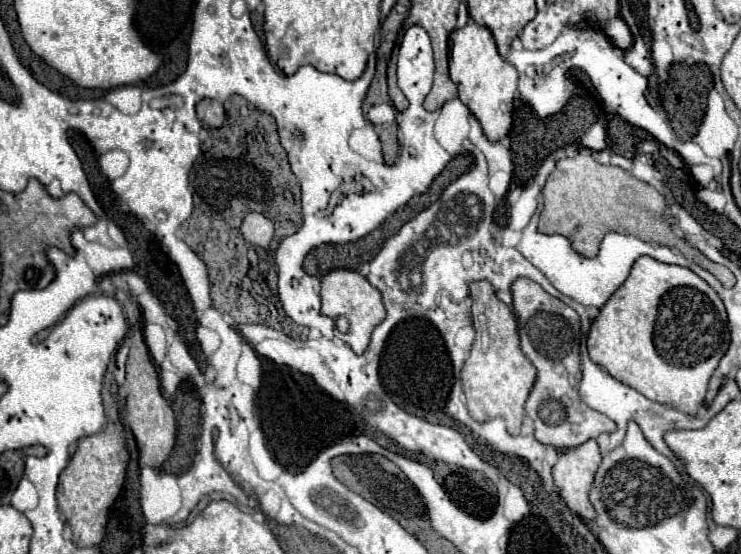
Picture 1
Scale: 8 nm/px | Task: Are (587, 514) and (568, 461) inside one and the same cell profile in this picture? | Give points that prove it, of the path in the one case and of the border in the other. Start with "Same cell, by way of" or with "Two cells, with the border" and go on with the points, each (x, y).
Same cell, by way of (582, 488)

